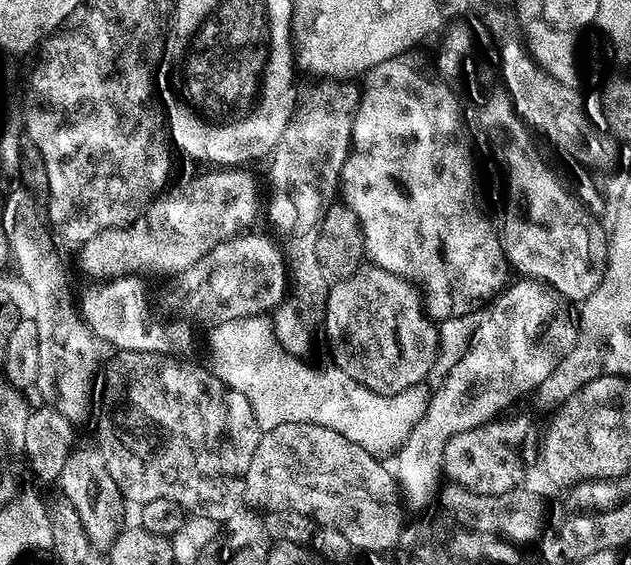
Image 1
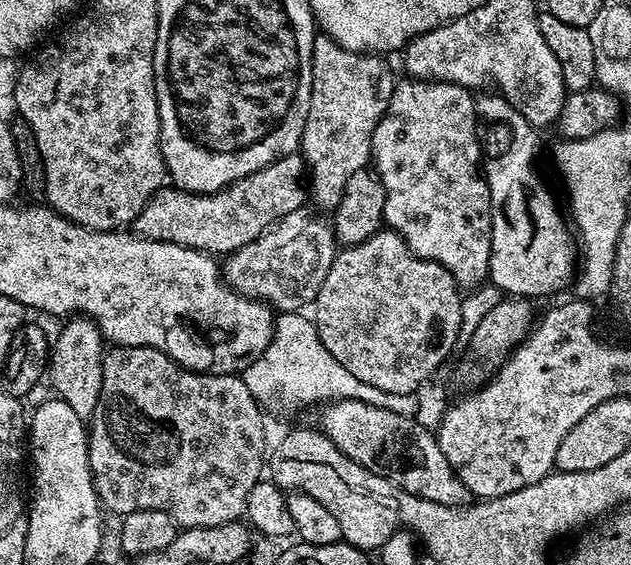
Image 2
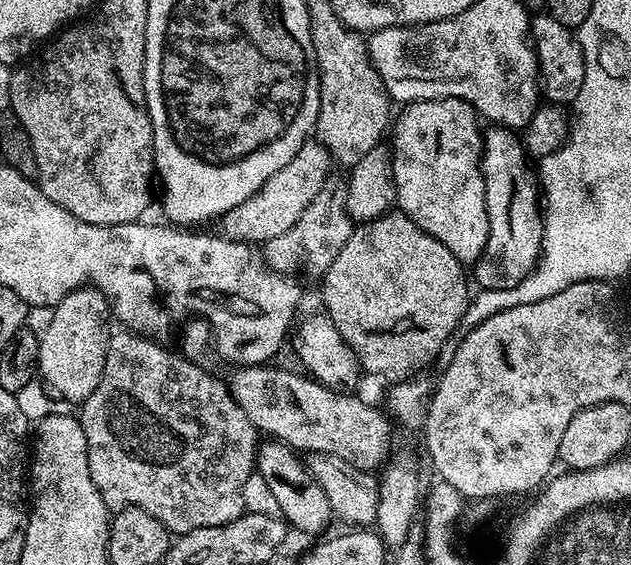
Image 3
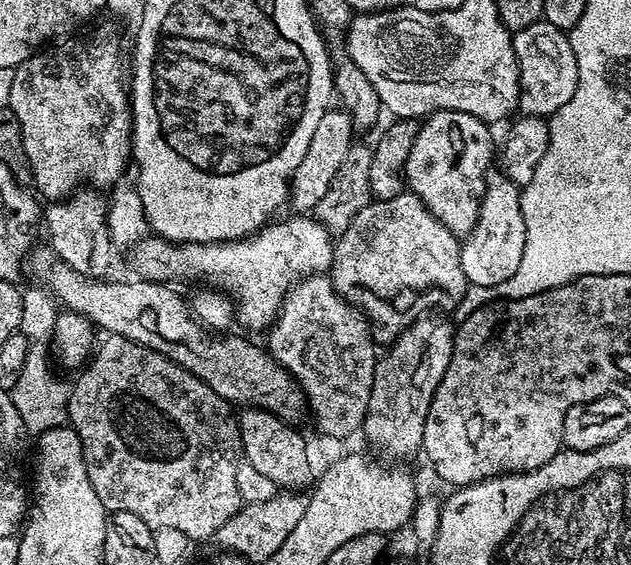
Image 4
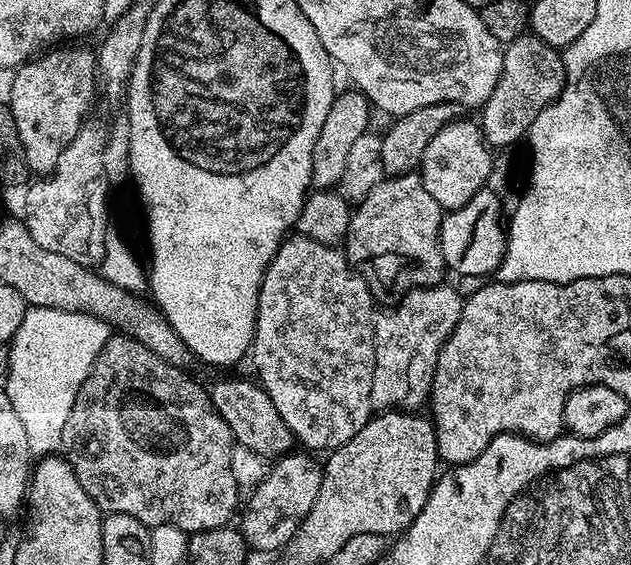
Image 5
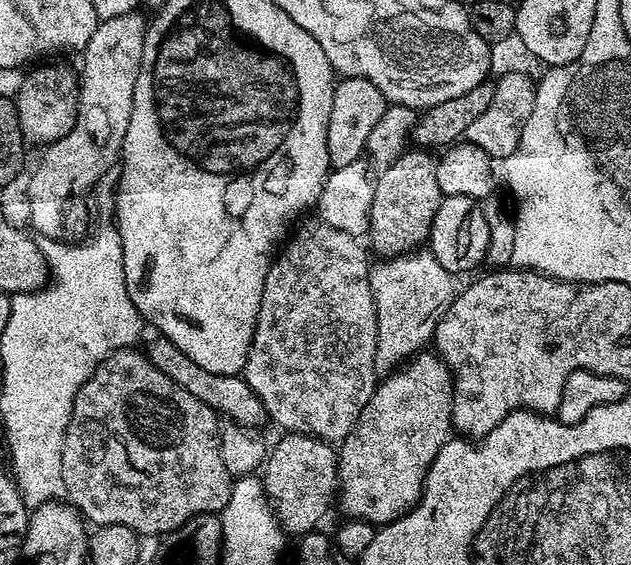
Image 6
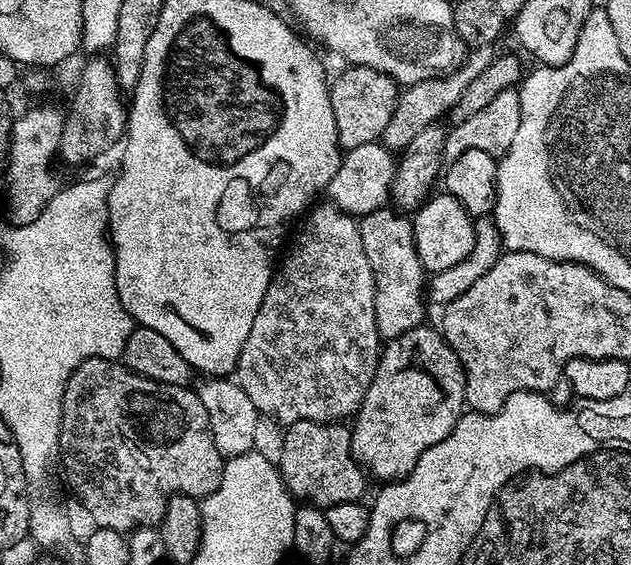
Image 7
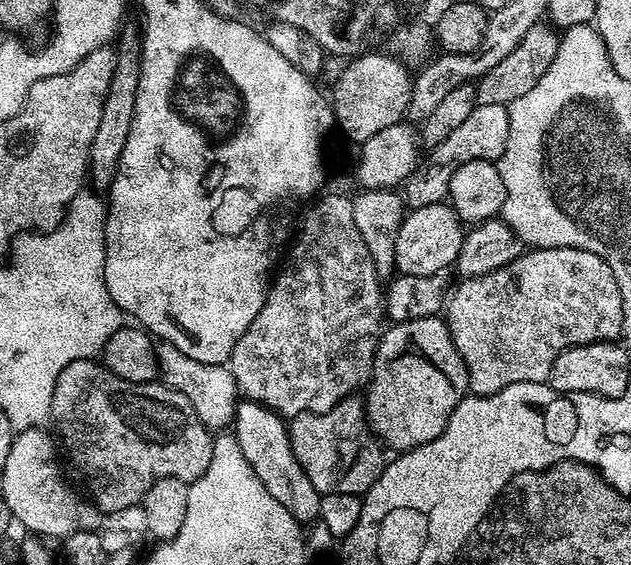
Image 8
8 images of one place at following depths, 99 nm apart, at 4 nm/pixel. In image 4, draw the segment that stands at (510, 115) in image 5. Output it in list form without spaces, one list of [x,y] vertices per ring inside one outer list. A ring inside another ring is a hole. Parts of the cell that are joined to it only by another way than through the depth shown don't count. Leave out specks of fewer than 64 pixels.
[[[542,19],[512,33],[512,45],[520,71],[519,111],[525,116],[551,118],[578,90],[578,58],[568,41],[568,32]]]

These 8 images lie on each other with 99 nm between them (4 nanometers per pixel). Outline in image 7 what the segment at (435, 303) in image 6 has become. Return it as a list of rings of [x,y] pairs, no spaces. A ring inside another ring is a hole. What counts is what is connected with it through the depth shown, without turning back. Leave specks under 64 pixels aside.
[[[383,208],[361,217],[358,222],[362,248],[374,278],[375,325],[381,339],[386,342],[419,327],[425,321],[426,273],[413,240],[412,221],[402,216],[405,215]]]

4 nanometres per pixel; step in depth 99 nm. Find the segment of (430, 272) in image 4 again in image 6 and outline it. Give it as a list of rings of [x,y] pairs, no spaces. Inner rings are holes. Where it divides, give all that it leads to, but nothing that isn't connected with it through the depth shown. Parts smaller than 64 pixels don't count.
[[[413,147],[405,150],[394,166],[386,166],[375,177],[368,227],[373,253],[381,252],[379,255],[384,258],[400,256],[419,249],[431,237],[434,214],[438,214],[442,199],[436,162],[437,157],[431,151]]]

